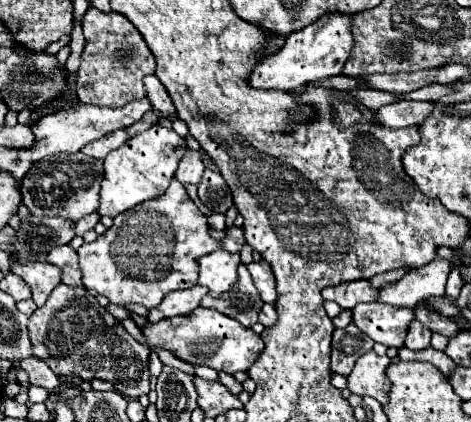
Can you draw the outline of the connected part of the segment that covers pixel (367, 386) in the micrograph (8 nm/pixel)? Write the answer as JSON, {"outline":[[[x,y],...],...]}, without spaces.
{"outline":[[[368,351],[356,361],[352,373],[348,375],[348,389],[356,395],[370,395],[378,399],[380,405],[386,405],[390,391],[390,379],[386,377],[388,365],[390,359],[386,355],[380,357],[374,351]]]}

